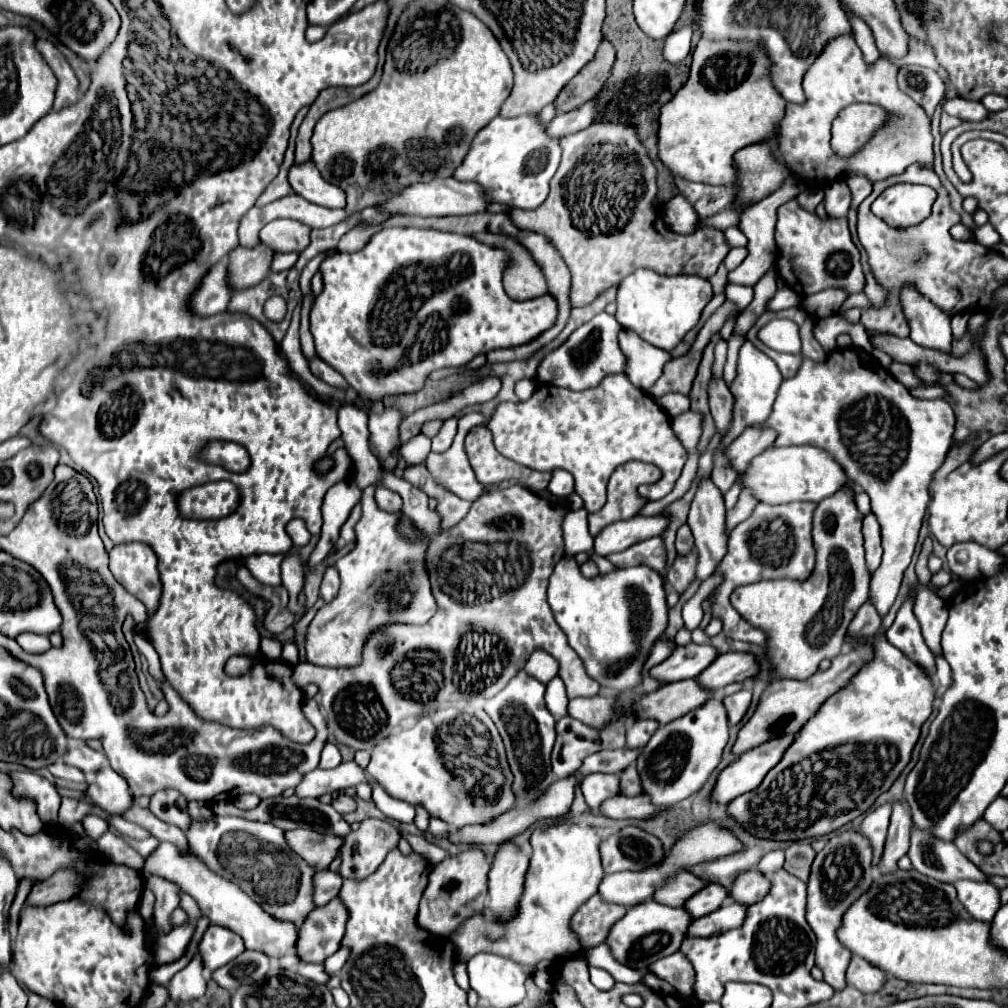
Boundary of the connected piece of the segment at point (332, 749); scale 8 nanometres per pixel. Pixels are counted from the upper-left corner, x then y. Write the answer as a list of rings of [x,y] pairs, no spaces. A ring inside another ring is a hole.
[[[324,743],[324,751],[322,751],[322,755],[320,755],[320,767],[322,767],[322,769],[332,769],[332,767],[336,767],[340,761],[342,761],[342,759],[340,759],[340,751],[336,749],[336,745]]]

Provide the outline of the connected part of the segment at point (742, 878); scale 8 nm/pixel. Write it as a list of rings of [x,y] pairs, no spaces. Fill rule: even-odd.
[[[746,871],[742,875],[738,875],[732,883],[732,887],[728,889],[728,899],[732,899],[734,903],[756,903],[758,899],[762,899],[766,895],[770,887],[770,881],[758,873],[758,871]]]

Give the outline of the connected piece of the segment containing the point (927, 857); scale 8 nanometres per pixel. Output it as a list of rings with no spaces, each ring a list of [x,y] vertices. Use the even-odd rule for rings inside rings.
[[[912,827],[912,845],[908,857],[912,859],[912,867],[916,871],[942,883],[956,883],[960,879],[988,881],[988,875],[968,861],[954,843],[934,839],[916,827]]]

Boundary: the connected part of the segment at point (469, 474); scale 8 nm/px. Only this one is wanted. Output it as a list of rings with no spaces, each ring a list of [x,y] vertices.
[[[466,413],[458,419],[458,433],[454,437],[454,443],[444,453],[430,453],[426,459],[426,467],[430,475],[440,483],[444,489],[452,491],[460,499],[474,501],[478,499],[486,485],[480,485],[480,481],[474,477],[474,471],[466,459],[464,453],[464,437],[466,433],[476,425],[486,425],[488,419],[482,413]]]

